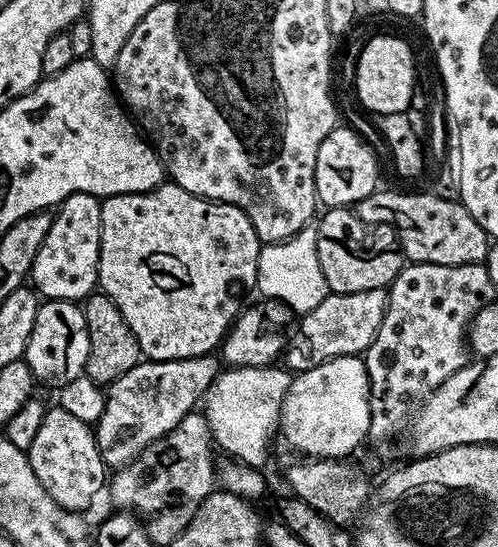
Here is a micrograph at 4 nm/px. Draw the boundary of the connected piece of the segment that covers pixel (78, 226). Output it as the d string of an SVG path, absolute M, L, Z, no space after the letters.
M74 193L69 195L65 200L54 210L51 218L51 226L49 232L45 234L45 239L41 243L41 247L37 247L37 255L31 264L31 271L29 274L30 284L35 284L35 289L40 293L40 298L48 301L74 301L76 303L82 302L84 299L96 292L99 284L99 256L101 255L101 211L103 210L100 198L93 196L92 193Z

